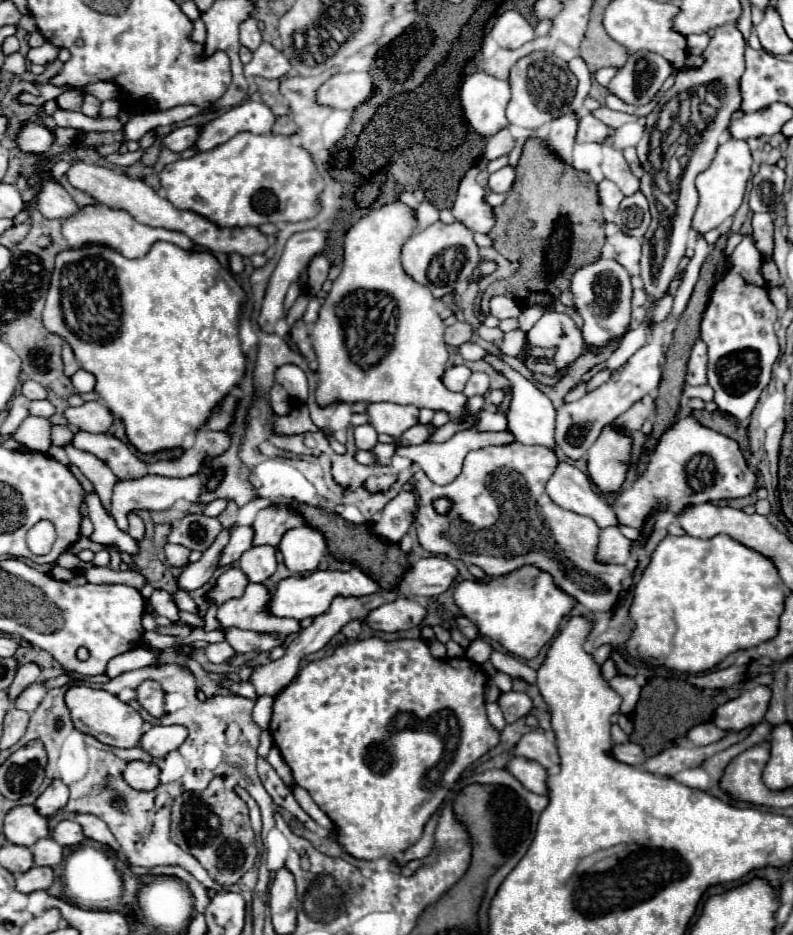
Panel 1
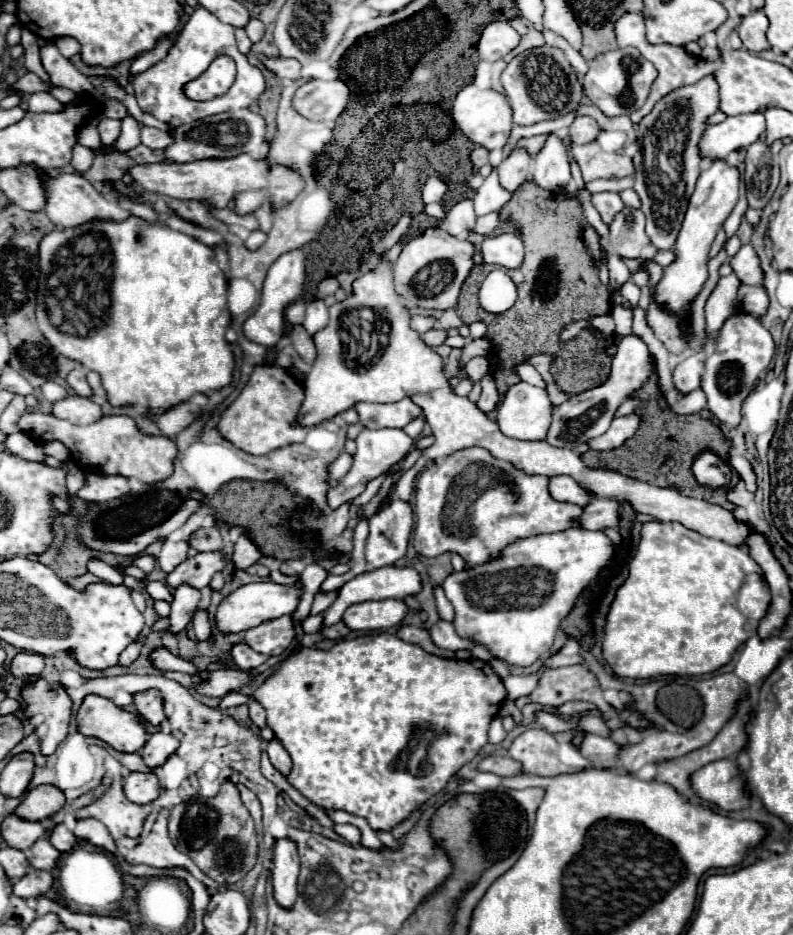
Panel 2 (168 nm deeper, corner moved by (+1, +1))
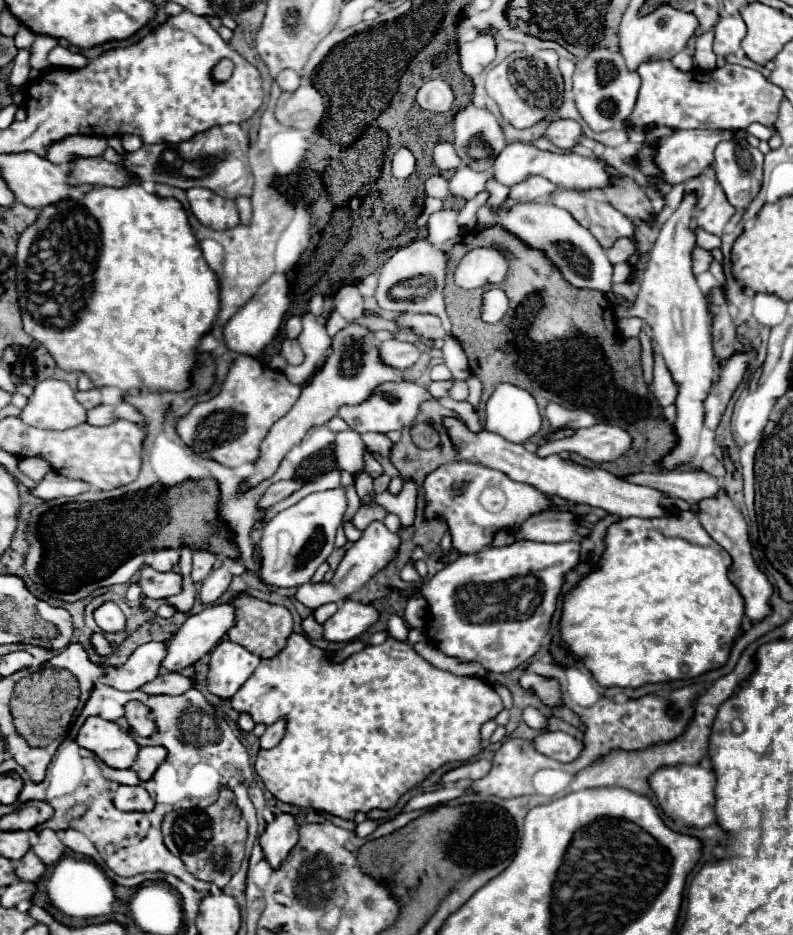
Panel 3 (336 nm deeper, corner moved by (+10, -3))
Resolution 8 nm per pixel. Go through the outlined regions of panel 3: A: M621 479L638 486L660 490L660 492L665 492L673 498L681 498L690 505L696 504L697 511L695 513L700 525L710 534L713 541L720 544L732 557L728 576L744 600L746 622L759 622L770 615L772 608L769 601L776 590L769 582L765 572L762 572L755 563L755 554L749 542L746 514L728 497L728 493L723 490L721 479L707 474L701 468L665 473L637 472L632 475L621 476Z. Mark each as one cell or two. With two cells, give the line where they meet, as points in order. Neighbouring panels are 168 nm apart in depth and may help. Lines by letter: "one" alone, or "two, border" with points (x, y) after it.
A: two, border (722, 489), (714, 495), (704, 497), (695, 503)

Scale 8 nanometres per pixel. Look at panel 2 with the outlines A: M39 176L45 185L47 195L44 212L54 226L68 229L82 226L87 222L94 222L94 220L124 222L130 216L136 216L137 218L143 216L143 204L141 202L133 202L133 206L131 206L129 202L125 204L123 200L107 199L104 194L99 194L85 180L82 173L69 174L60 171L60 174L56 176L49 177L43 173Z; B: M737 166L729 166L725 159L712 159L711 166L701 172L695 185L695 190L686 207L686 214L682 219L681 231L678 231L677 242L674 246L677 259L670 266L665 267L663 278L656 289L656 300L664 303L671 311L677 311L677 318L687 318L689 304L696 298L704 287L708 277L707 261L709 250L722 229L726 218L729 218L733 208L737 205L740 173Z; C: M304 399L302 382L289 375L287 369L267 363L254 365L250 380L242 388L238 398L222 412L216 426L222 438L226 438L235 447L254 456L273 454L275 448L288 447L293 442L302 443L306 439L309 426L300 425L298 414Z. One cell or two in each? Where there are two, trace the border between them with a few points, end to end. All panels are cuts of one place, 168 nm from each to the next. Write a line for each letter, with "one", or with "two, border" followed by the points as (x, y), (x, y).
A: one
B: one
C: one

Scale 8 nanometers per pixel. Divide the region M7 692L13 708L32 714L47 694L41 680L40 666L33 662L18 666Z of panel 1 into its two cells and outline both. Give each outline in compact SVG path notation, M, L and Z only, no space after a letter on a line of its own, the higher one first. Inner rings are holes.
M31 662L26 663L21 667L18 666L14 680L7 689L10 702L15 701L16 697L18 697L26 687L29 687L29 685L33 685L38 681L41 681L41 670L37 663Z
M43 680L29 685L29 687L26 687L26 689L16 697L16 700L13 701L13 708L32 714L38 705L40 705L40 702L44 700L44 696L47 694L46 692L47 689L43 684Z

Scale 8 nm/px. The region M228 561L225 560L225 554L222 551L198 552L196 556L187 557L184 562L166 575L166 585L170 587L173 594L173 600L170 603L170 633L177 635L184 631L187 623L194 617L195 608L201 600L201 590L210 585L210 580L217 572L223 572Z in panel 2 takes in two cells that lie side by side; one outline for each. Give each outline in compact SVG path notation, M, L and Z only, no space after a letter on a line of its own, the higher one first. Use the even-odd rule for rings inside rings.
M222 551L198 552L193 558L187 557L166 575L166 585L171 590L180 585L191 585L194 589L205 588L217 572L225 570L227 562Z
M180 585L172 590L173 600L170 603L170 633L177 635L184 631L187 623L194 617L195 608L201 600L201 590L191 585Z

